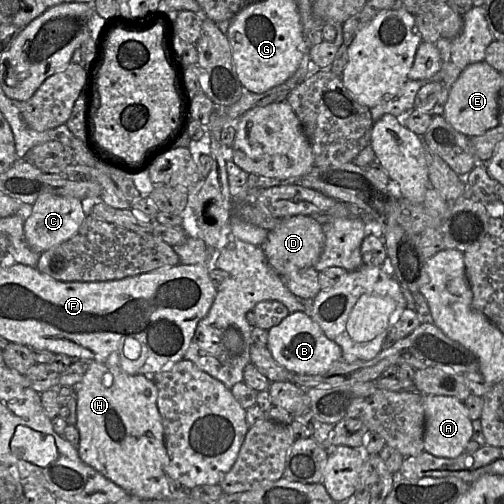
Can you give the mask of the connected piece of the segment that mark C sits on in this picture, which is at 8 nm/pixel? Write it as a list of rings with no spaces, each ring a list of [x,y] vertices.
[[[43,194],[30,208],[25,239],[33,250],[42,253],[72,238],[86,217],[80,199]]]

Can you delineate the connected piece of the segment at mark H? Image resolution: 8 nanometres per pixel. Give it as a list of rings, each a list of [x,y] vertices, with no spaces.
[[[96,361],[88,363],[88,369],[80,383],[74,386],[77,395],[77,423],[80,442],[77,447],[81,460],[130,495],[141,499],[157,499],[166,495],[166,466],[168,453],[164,428],[157,397],[158,390],[152,376],[129,375],[119,367],[107,367]]]

